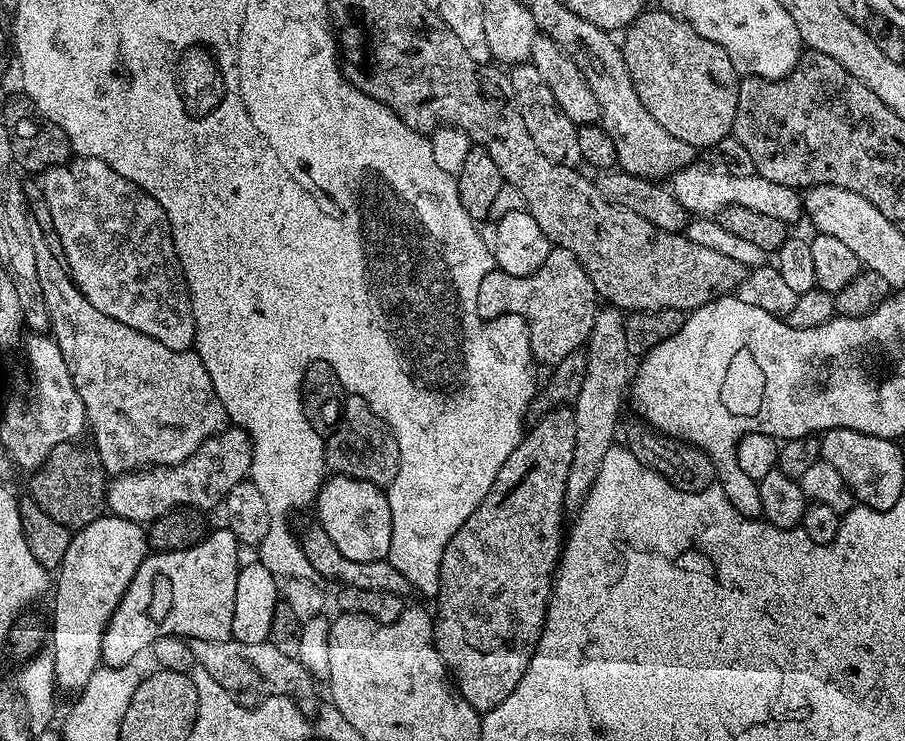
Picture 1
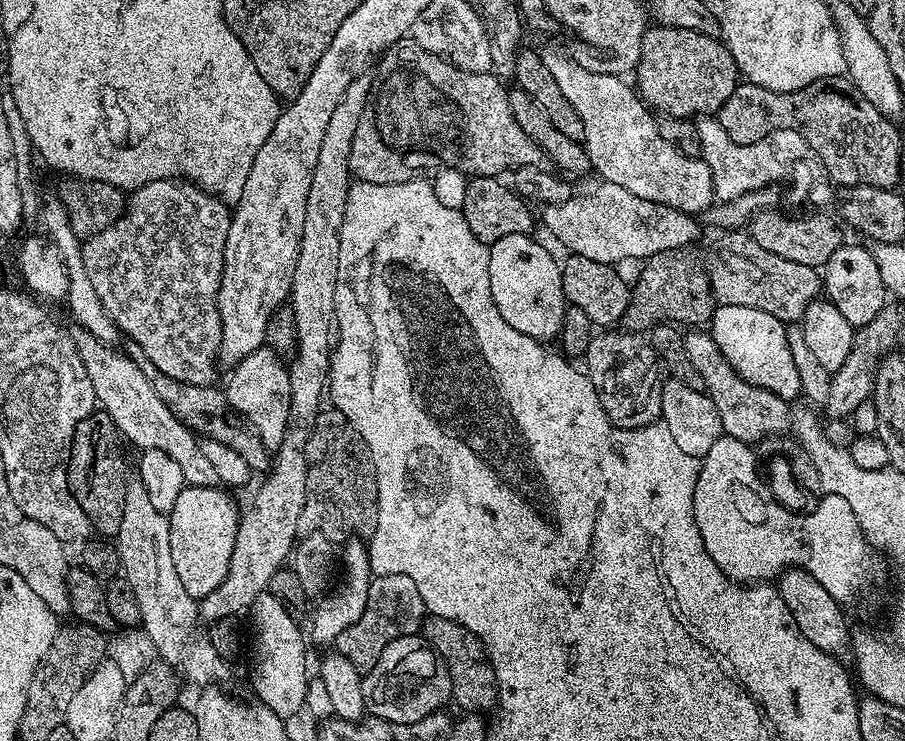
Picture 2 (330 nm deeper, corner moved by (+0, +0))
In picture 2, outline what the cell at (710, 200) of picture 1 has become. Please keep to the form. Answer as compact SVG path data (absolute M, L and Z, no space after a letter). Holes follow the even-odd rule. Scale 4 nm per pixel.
M560 52L543 53L554 82L562 94L570 98L578 118L584 123L583 148L601 181L623 186L630 194L650 202L665 204L683 212L702 214L716 200L714 178L704 160L695 160L670 146L658 134L657 117L640 99L635 87L627 79L601 72L591 72Z

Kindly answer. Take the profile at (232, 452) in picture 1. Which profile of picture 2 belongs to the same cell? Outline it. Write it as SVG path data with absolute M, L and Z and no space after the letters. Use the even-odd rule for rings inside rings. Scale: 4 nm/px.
M270 347L254 350L242 362L235 365L232 377L226 385L229 406L239 414L263 438L264 445L274 450L282 442L288 429L290 414L290 378L288 364Z

